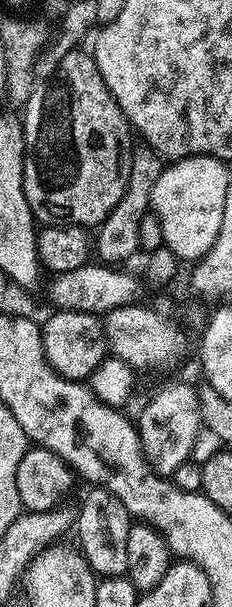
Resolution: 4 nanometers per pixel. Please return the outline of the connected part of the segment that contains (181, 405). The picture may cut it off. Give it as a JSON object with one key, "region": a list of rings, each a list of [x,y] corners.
{"region":[[[174,383],[162,388],[143,409],[136,428],[142,443],[142,454],[146,456],[154,472],[172,475],[180,461],[191,460],[194,443],[201,432],[199,415],[199,392],[188,385]]]}

